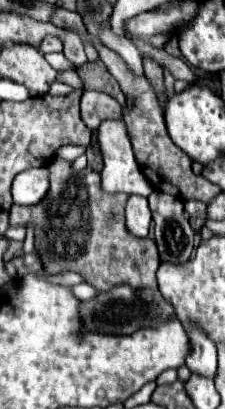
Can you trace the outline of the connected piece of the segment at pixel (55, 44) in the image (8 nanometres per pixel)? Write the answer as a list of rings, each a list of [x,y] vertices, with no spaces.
[[[46,37],[40,47],[38,47],[42,53],[54,53],[54,51],[62,51],[62,41],[58,37]]]

